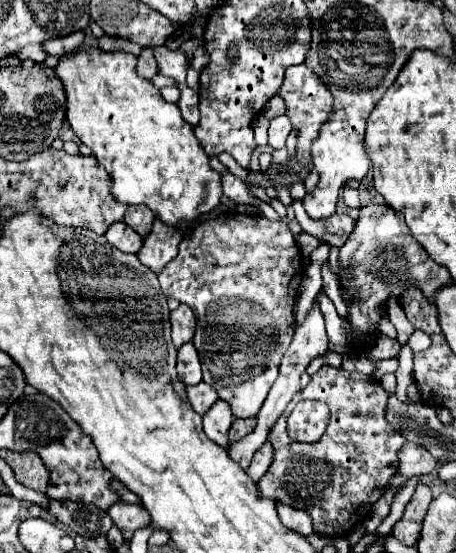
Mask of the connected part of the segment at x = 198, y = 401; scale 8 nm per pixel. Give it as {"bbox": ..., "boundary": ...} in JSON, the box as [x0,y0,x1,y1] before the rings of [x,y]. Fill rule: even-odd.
{"bbox":[187,383,219,415],"boundary":[[[199,383],[199,385],[193,385],[193,387],[187,387],[187,397],[189,397],[189,403],[191,407],[199,413],[199,415],[205,415],[209,411],[209,407],[219,399],[217,397],[217,391],[207,385],[207,383]]]}

